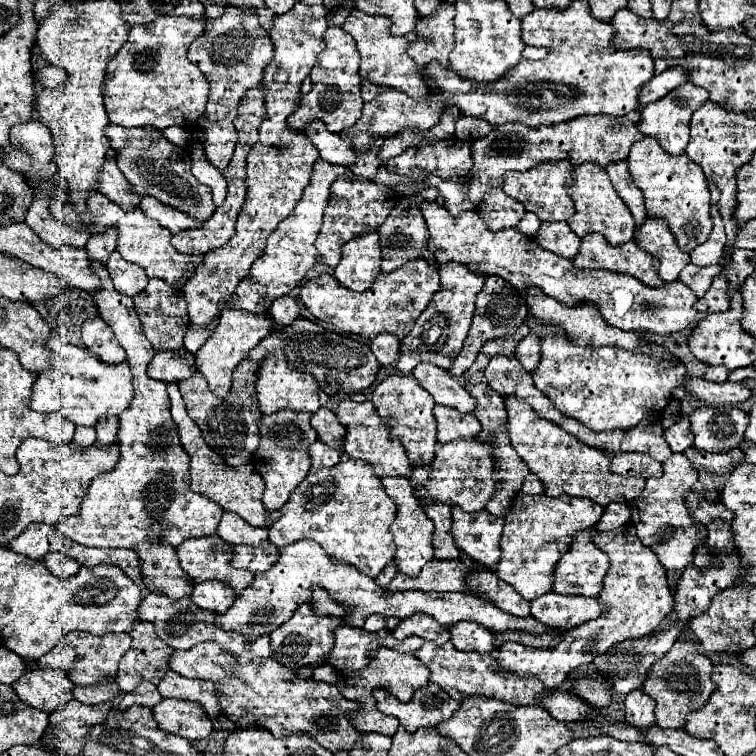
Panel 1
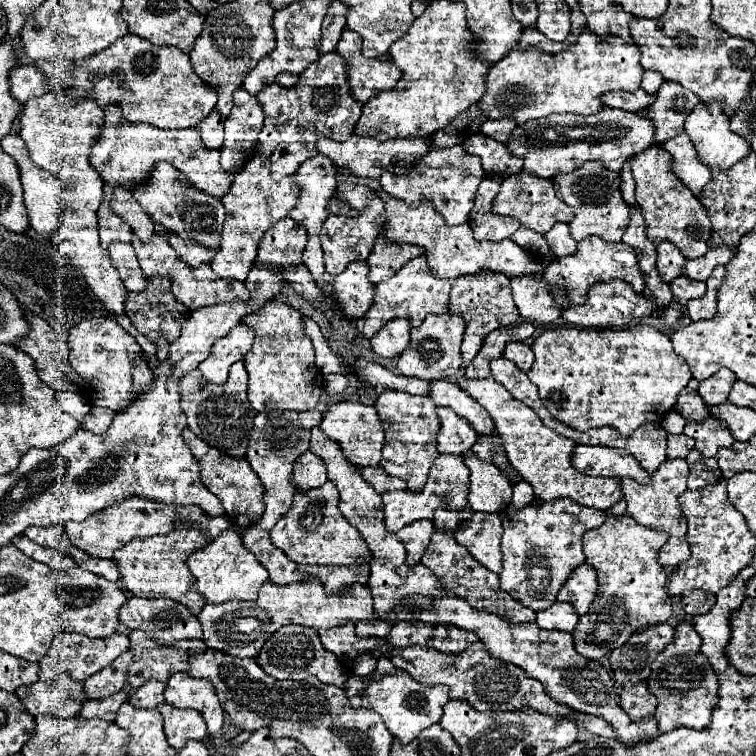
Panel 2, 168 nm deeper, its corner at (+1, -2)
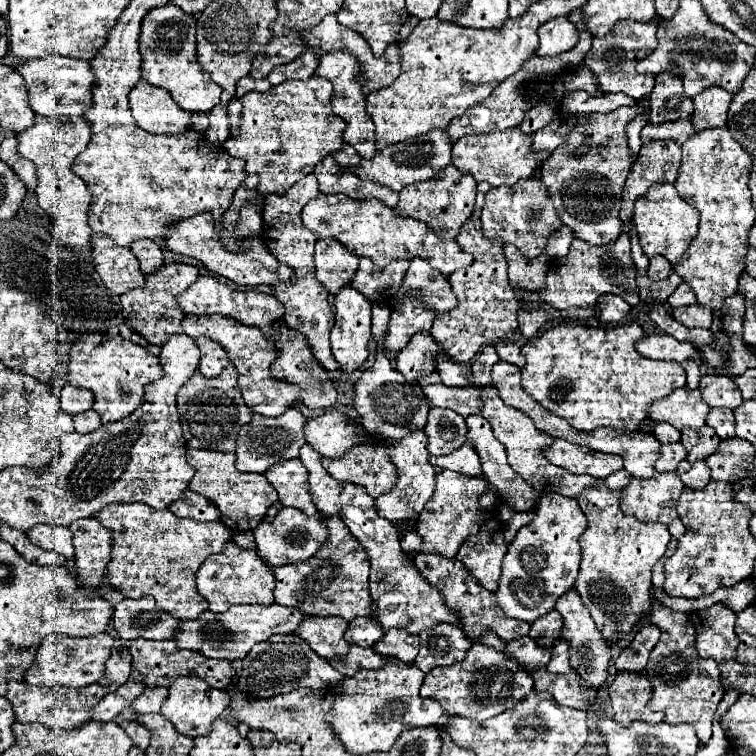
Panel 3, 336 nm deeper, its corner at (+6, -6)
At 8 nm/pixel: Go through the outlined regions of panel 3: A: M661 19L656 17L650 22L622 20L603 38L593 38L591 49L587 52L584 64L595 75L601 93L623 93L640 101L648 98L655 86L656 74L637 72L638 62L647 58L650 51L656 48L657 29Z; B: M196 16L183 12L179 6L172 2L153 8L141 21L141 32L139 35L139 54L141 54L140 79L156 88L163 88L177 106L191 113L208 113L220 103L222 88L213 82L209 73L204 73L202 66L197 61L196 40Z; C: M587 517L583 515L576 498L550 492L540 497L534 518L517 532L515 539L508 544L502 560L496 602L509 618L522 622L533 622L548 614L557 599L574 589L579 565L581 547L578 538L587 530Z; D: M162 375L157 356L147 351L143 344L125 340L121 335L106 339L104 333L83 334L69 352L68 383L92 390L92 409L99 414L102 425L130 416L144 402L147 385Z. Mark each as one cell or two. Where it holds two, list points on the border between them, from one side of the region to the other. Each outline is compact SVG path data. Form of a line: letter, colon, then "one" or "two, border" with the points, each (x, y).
A: one
B: one
C: one
D: one

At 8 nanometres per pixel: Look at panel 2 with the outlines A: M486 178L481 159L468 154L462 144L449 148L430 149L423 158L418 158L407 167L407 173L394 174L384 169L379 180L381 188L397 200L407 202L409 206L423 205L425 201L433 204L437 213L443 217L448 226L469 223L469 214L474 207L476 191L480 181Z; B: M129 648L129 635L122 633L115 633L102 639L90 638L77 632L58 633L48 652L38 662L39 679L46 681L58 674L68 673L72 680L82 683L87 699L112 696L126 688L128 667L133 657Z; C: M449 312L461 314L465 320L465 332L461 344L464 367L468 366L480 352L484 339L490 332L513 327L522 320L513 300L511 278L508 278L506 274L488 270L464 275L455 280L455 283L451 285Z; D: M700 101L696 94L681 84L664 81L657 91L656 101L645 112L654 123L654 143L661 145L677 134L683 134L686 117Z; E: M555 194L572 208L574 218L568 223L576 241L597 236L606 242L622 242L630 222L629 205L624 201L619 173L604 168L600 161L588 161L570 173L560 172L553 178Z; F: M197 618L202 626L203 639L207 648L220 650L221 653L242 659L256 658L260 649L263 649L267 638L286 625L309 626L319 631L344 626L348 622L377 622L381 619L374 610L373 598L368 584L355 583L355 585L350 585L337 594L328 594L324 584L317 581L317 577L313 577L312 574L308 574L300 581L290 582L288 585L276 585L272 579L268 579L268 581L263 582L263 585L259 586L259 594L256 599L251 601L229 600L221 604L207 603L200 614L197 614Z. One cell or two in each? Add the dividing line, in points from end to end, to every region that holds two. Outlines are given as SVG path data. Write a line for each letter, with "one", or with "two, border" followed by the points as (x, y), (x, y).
A: one
B: two, border (128, 651), (122, 653), (109, 665), (90, 675), (82, 683)
C: one
D: one
E: one
F: one

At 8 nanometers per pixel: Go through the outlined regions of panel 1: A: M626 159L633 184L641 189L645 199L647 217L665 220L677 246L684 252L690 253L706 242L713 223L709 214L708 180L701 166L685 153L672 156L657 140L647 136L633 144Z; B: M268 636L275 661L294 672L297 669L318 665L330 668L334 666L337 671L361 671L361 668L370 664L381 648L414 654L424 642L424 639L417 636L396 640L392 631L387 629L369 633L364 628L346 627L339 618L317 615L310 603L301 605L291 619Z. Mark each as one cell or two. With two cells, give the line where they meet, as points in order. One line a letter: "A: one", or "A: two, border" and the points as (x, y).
A: one
B: two, border (343, 624), (333, 631), (333, 645), (329, 656), (329, 666)

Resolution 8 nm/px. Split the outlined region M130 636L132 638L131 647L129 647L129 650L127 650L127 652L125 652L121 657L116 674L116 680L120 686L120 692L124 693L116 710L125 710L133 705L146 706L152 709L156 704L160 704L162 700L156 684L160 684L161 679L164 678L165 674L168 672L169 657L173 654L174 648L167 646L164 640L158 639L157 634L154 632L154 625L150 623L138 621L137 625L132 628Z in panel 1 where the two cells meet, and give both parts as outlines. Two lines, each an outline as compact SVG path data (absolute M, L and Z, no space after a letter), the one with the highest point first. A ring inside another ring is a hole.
M138 621L137 625L130 632L132 638L131 647L121 657L116 674L120 692L133 692L140 682L147 681L153 684L160 684L161 679L169 669L169 657L173 654L174 648L167 646L164 640L160 640L154 632L154 625Z
M143 681L133 692L124 693L116 710L125 710L133 705L146 706L152 709L156 704L160 704L161 700L162 697L157 690L157 685Z

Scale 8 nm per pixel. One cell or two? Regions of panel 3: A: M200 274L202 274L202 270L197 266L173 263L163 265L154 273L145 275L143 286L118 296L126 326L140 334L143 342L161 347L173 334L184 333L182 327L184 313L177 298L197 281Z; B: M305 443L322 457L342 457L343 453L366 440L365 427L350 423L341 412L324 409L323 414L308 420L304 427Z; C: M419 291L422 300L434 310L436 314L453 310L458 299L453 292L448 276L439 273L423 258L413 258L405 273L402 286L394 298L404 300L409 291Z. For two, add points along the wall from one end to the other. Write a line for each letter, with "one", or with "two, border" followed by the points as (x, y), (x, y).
A: one
B: one
C: one

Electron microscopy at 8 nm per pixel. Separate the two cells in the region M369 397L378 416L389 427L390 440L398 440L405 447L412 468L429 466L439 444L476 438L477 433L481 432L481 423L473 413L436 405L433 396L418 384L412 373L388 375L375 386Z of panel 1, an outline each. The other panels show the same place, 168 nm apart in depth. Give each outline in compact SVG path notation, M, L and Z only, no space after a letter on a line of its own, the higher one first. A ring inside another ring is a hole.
M400 373L384 378L369 397L378 416L389 427L390 440L398 440L405 447L411 467L429 466L439 445L436 438L436 419L433 412L436 403L433 396L418 384L412 373Z
M435 405L436 438L439 444L457 439L472 439L481 432L481 423L473 413L462 413L449 406Z

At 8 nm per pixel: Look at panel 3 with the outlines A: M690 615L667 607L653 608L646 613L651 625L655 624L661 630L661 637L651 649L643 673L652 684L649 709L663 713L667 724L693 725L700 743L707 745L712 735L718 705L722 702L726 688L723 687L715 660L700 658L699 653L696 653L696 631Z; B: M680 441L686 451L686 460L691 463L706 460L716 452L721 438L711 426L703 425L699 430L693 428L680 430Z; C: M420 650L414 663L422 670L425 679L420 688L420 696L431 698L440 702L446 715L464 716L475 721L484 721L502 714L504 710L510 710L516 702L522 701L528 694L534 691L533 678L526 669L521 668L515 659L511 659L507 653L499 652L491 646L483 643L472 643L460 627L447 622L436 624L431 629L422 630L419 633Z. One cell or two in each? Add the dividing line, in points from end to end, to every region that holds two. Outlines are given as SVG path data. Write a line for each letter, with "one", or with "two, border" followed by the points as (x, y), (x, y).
A: one
B: one
C: two, border (472, 643), (461, 661), (450, 665), (434, 667), (426, 674)

